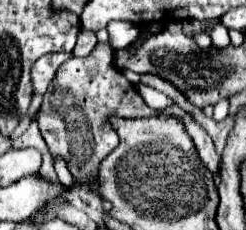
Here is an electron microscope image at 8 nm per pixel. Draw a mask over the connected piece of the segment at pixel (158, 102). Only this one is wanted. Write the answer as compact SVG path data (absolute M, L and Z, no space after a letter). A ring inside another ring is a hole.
M137 85L137 89L139 89L139 95L143 97L143 101L145 101L151 109L165 109L165 107L171 107L171 103L173 103L167 95L163 95L163 93L159 93L159 91L151 89L151 87Z

